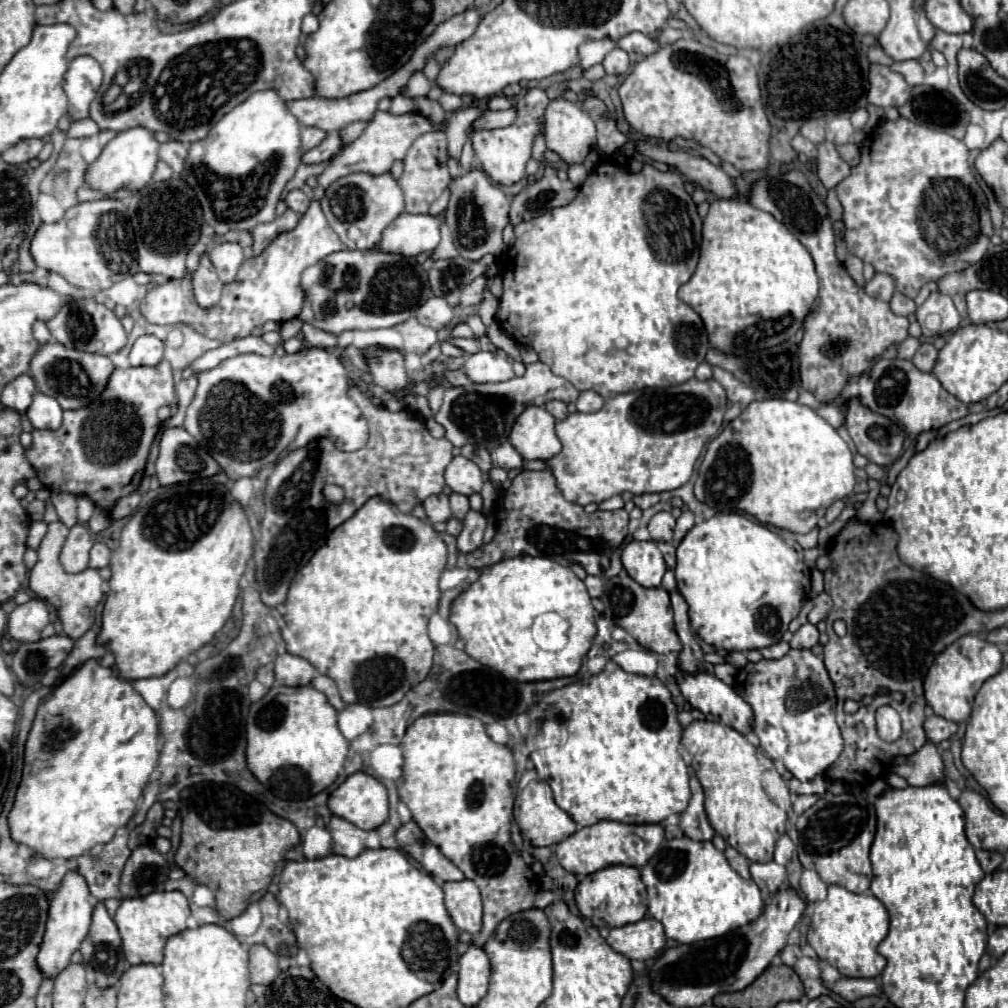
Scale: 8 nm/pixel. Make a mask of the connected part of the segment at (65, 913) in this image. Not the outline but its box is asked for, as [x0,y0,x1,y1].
[37,871,93,975]

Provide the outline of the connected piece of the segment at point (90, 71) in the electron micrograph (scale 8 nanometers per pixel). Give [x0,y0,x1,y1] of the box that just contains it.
[63,55,103,121]

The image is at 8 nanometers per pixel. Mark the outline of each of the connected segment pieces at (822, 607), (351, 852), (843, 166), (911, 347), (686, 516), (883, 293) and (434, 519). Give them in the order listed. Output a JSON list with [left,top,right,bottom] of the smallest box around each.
[[809,593,833,625],[327,817,367,857],[817,141,851,189],[897,337,921,359],[673,511,695,547],[865,273,895,301],[423,495,451,525]]

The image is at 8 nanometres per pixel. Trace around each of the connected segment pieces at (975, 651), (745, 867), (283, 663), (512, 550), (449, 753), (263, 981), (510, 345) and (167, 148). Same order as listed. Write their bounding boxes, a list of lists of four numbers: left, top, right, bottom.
[[923,635,1001,723],[725,847,751,879],[275,653,317,687],[467,469,629,577],[397,713,515,865],[249,945,279,985],[487,323,519,357],[159,141,187,171]]

